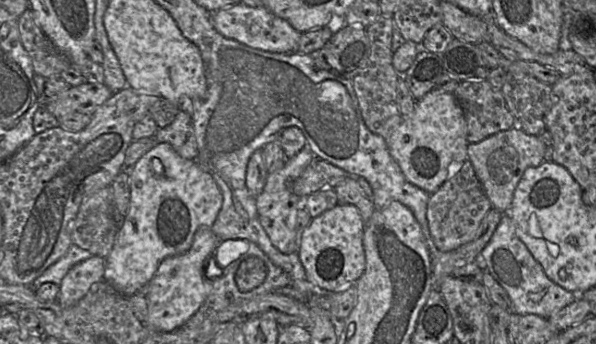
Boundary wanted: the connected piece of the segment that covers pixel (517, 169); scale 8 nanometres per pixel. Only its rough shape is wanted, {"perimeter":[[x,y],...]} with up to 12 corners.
{"perimeter":[[520,127],[468,144],[493,208],[510,208],[524,171],[544,161]]}

